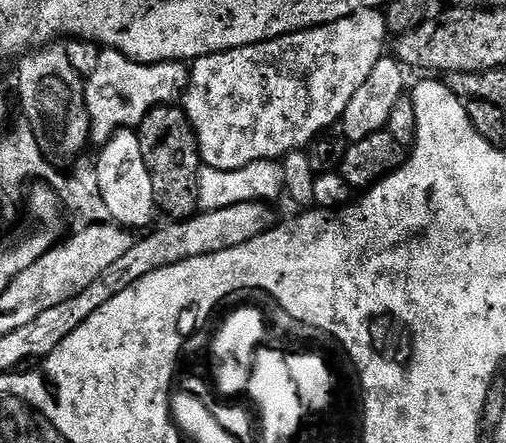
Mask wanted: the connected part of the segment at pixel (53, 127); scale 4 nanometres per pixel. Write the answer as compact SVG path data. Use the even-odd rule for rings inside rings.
M51 42L41 48L35 48L23 55L22 60L18 64L18 96L16 92L16 100L22 103L22 112L26 115L25 123L33 132L35 138L39 142L39 146L42 148L43 152L47 157L52 158L52 156L59 156L62 160L70 160L73 156L78 156L82 151L85 150L86 144L91 143L90 139L90 115L88 114L88 106L86 105L86 81L82 78L80 74L76 72L75 67L68 60L68 54L66 53L65 47L61 43Z

